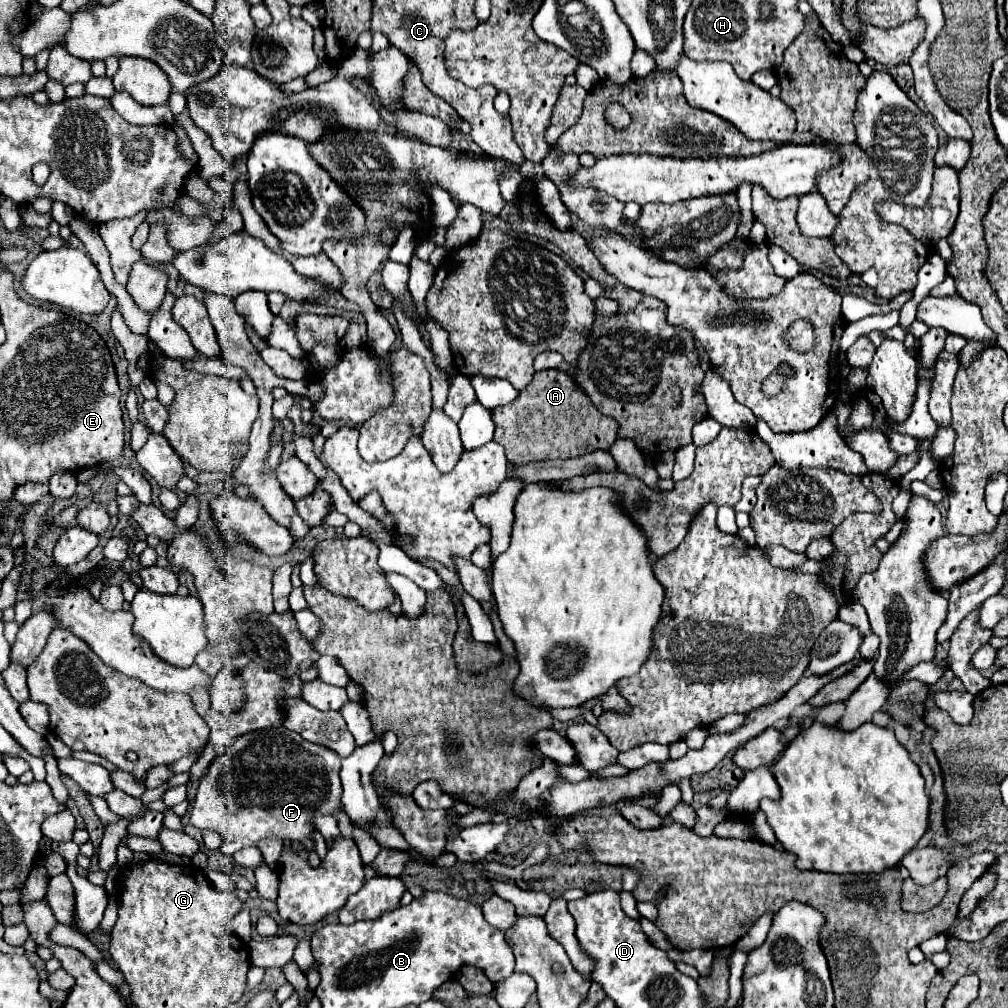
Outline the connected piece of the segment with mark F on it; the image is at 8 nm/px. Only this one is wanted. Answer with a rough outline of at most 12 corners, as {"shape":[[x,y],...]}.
{"shape":[[250,731],[200,779],[192,825],[234,855],[264,837],[314,851],[340,813],[340,757]]}

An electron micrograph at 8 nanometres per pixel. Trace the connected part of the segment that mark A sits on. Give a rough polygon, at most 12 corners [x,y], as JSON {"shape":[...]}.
{"shape":[[562,369],[492,413],[514,465],[610,449],[618,423]]}

